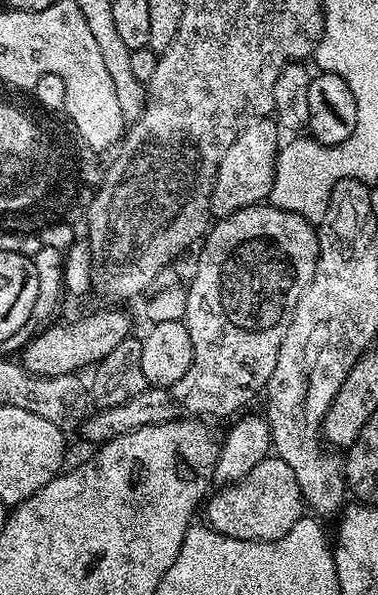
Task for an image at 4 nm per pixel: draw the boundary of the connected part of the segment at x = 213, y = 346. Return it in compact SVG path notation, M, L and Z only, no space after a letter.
M272 204L247 206L226 218L216 219L204 235L205 247L197 258L197 271L189 282L189 291L183 296L183 321L191 336L193 349L187 376L183 376L183 380L168 389L147 388L127 404L101 410L93 419L90 417L84 426L86 425L85 434L93 444L108 442L110 438L116 438L128 430L138 430L141 426L154 426L156 422L176 419L180 410L185 413L182 415L204 416L206 419L223 418L227 414L236 415L244 411L244 406L260 390L262 393L268 387L271 372L275 372L277 349L285 339L303 292L315 276L319 256L317 235L314 223L295 212L280 210Z

